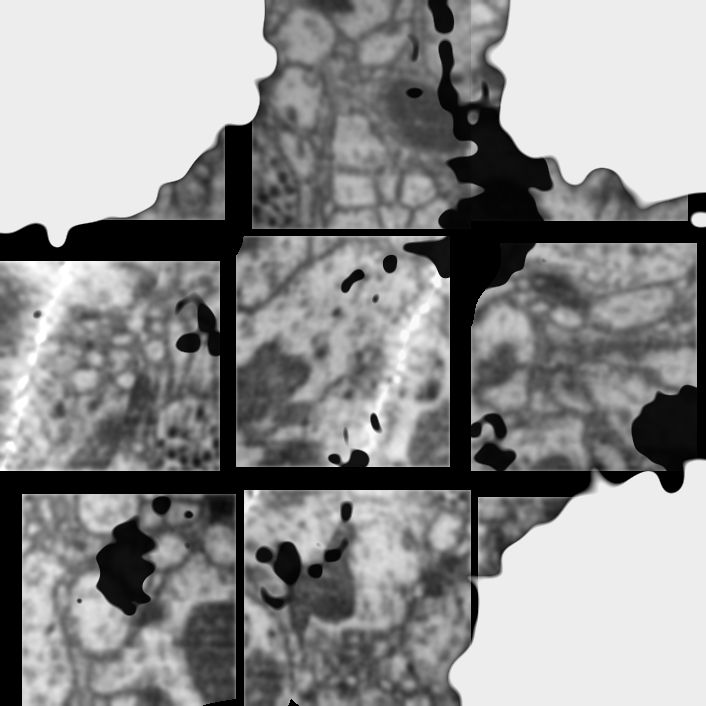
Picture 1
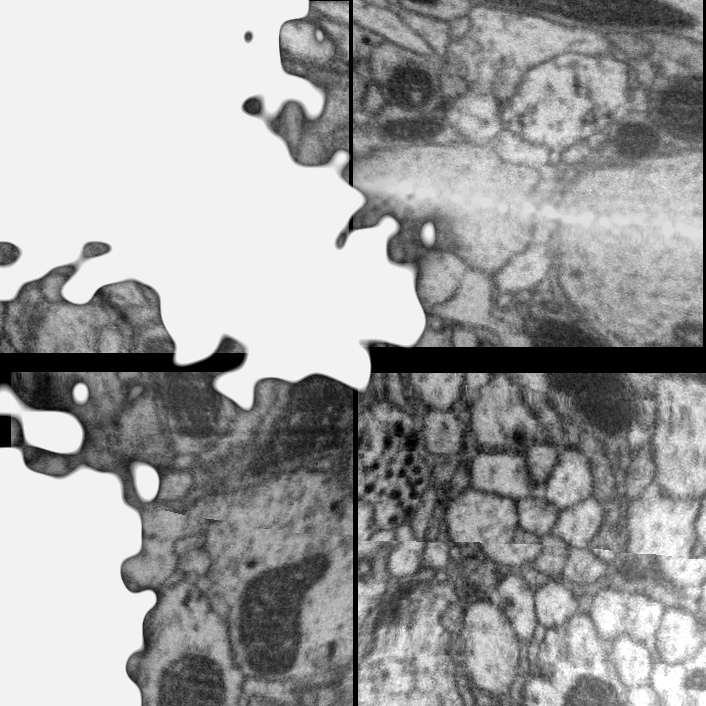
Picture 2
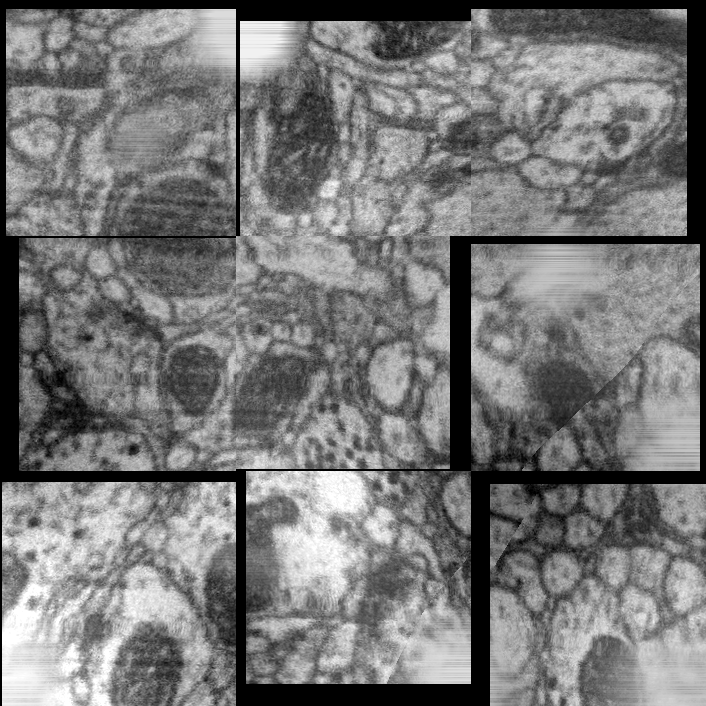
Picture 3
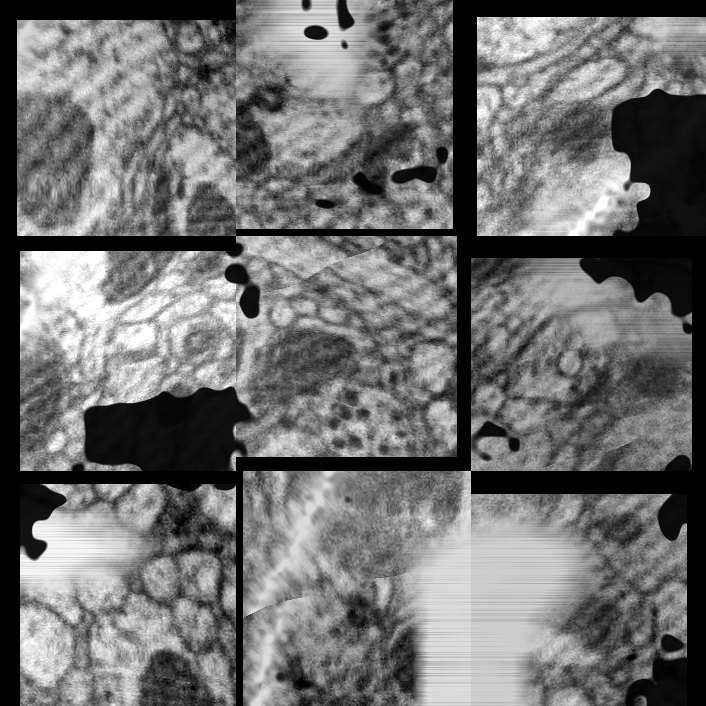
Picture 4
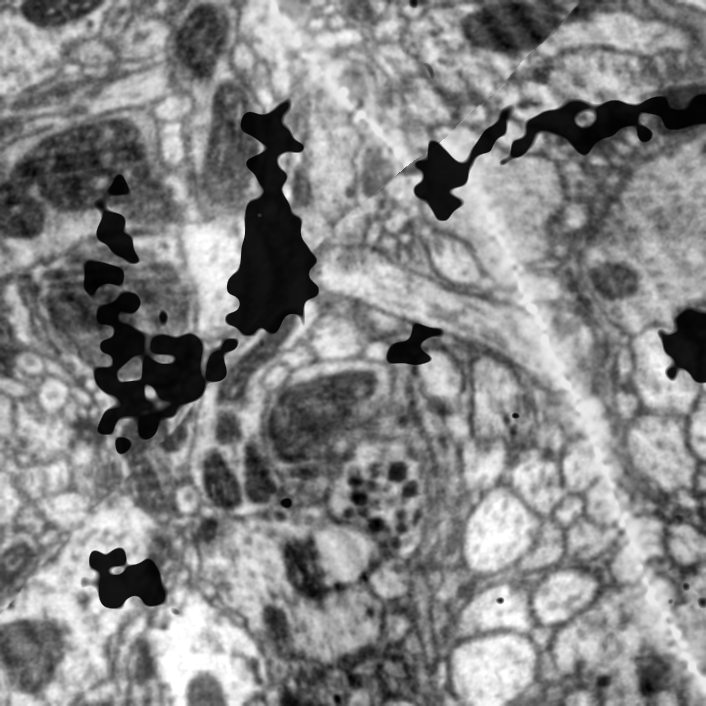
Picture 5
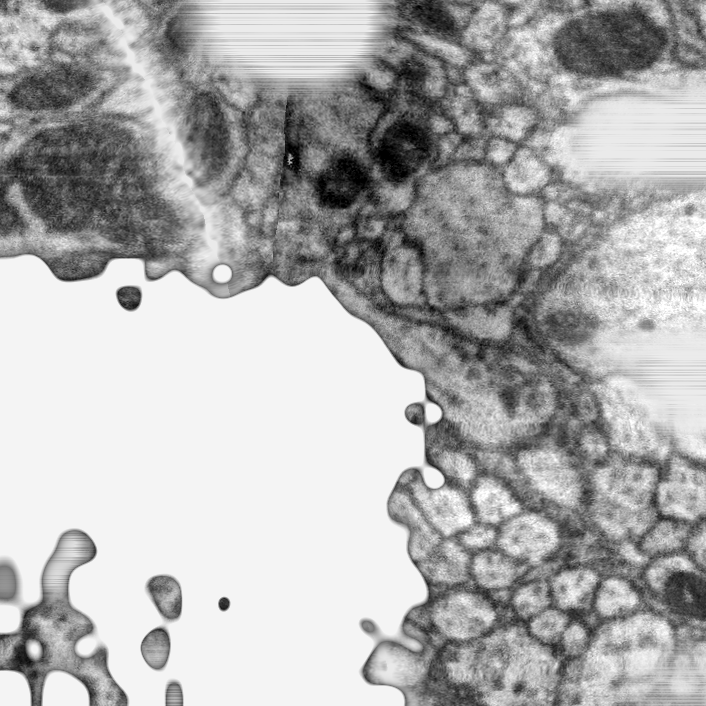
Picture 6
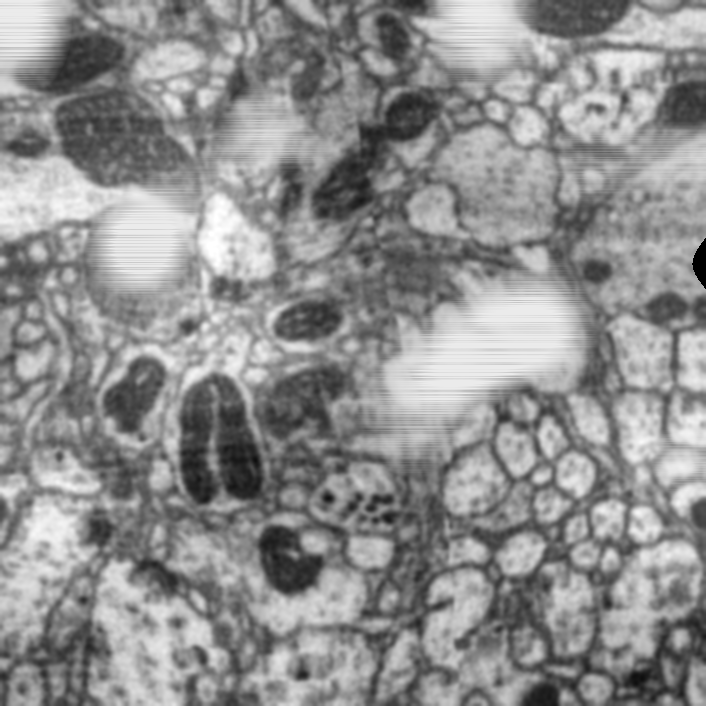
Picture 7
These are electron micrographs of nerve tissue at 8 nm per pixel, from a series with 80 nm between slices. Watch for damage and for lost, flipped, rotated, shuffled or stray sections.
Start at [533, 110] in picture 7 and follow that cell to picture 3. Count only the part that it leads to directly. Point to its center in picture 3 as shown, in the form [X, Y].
[544, 175]

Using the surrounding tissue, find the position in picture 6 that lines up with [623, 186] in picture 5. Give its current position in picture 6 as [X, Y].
[592, 234]

